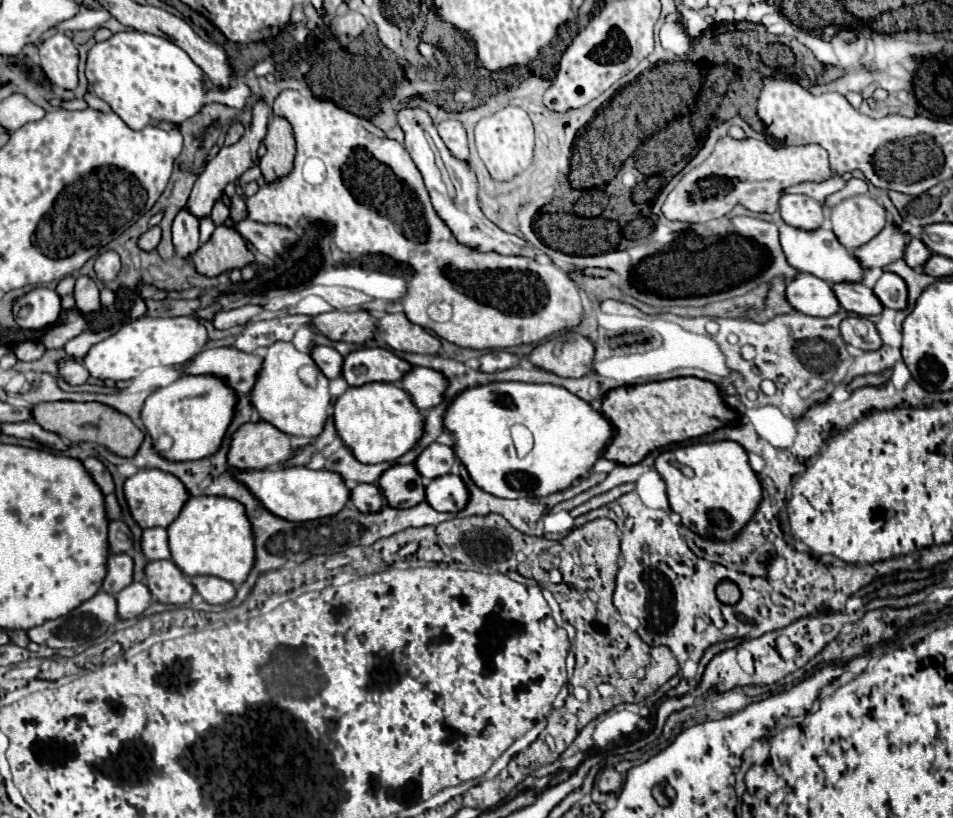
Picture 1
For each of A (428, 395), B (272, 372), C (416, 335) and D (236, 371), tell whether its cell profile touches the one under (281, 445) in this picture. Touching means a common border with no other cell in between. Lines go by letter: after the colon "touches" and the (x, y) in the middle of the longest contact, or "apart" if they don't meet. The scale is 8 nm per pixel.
A: apart
B: touches (276, 427)
C: apart
D: apart

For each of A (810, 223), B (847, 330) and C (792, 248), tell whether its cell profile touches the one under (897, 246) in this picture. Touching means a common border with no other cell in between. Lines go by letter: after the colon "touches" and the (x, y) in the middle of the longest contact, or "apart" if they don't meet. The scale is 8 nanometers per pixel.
A: apart
B: apart
C: touches (856, 259)

